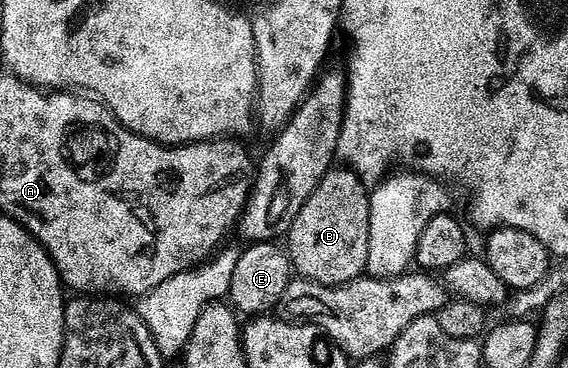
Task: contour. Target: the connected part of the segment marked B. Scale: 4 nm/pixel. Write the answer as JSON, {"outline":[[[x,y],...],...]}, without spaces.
{"outline":[[[346,166],[332,167],[301,206],[301,214],[285,237],[291,267],[304,280],[315,284],[348,284],[367,272],[369,230],[371,229],[371,192],[361,177]]]}

